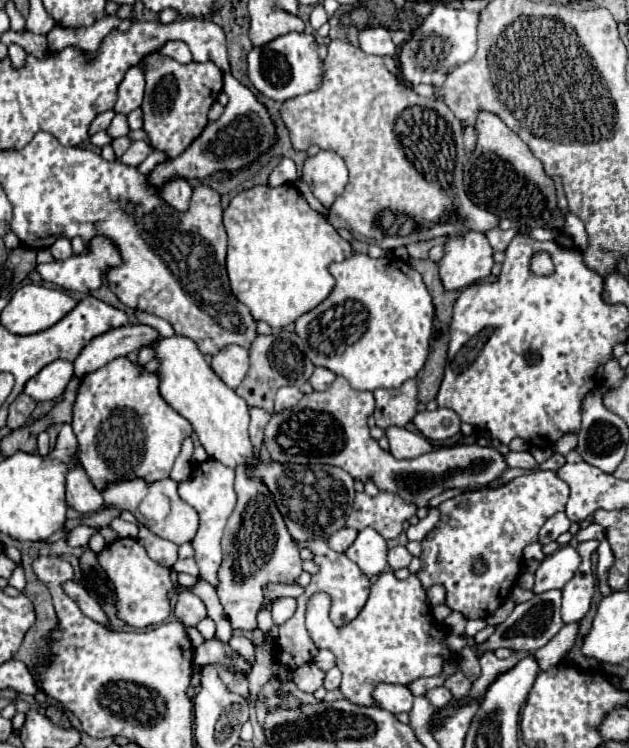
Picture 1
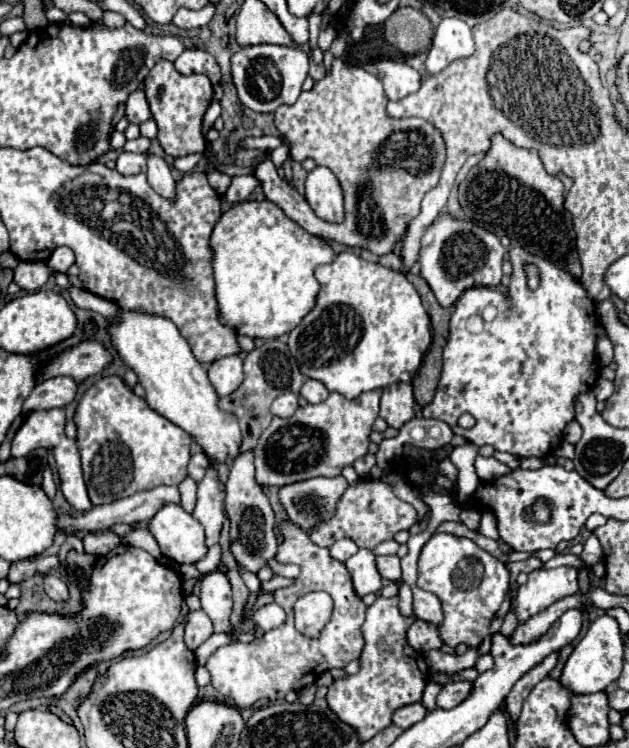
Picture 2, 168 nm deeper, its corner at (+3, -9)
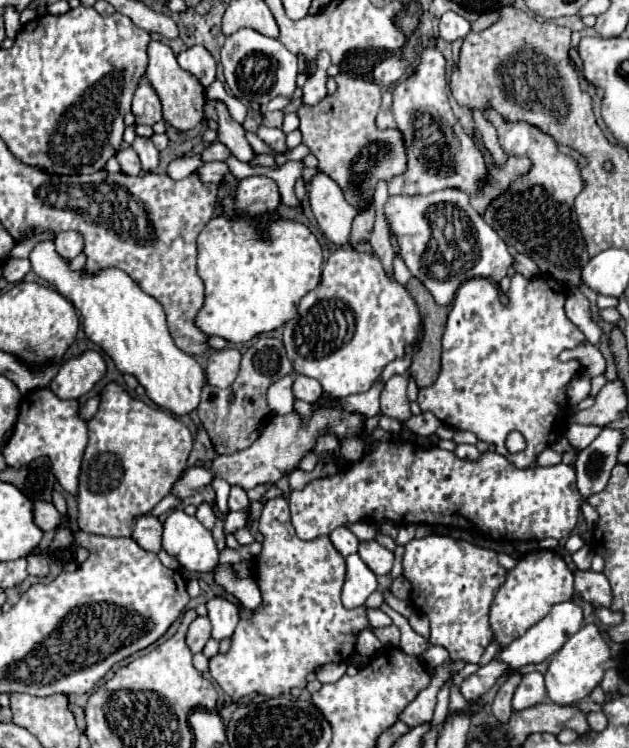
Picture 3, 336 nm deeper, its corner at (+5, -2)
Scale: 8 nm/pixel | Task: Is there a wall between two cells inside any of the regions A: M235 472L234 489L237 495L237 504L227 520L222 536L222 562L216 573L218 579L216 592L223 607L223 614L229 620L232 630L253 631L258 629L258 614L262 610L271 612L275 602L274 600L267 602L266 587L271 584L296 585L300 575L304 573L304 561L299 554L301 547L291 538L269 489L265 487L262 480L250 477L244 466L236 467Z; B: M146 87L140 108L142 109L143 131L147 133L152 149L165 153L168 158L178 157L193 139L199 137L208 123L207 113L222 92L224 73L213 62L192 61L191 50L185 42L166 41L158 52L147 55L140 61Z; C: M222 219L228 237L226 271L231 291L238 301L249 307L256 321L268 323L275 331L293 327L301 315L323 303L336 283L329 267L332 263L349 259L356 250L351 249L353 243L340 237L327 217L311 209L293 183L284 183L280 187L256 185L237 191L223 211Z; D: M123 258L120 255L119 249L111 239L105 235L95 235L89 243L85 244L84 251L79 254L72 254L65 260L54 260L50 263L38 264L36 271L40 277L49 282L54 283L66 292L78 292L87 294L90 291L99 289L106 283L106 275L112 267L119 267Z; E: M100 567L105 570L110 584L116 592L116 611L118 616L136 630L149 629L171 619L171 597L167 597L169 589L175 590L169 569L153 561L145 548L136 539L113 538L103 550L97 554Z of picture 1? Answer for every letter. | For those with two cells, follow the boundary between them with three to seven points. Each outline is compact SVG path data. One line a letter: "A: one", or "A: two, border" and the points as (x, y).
A: one
B: two, border (157, 52), (162, 55), (171, 56), (183, 63), (191, 60)
C: one
D: one
E: one

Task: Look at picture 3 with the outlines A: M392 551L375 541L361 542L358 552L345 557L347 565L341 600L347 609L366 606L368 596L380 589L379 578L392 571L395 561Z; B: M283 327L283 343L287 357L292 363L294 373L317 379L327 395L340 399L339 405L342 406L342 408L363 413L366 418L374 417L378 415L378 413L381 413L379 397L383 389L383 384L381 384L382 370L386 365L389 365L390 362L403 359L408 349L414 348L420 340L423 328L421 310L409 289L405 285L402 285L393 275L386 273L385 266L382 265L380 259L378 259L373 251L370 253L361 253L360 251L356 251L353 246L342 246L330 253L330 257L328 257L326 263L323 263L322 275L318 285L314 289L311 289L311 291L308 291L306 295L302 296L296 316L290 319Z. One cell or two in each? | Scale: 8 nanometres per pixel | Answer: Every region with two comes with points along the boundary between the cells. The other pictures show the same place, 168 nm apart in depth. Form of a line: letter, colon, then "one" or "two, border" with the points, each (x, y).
A: two, border (357, 552), (361, 560), (378, 578)
B: two, border (380, 378), (369, 389), (340, 399)

